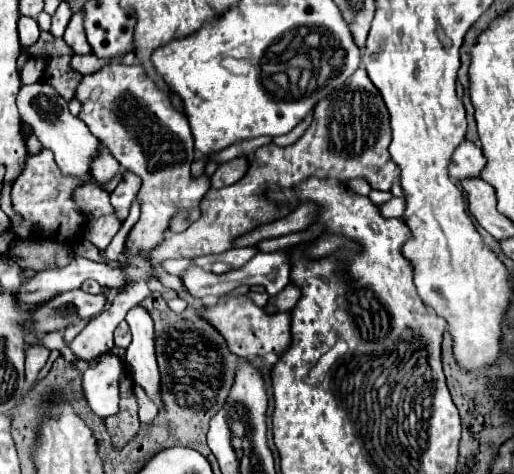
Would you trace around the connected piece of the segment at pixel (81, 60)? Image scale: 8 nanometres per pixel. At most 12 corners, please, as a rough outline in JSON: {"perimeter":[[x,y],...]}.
{"perimeter":[[74,55],[72,67],[82,73],[100,71],[108,63],[118,63],[120,57],[110,61],[96,59],[94,55]]}

